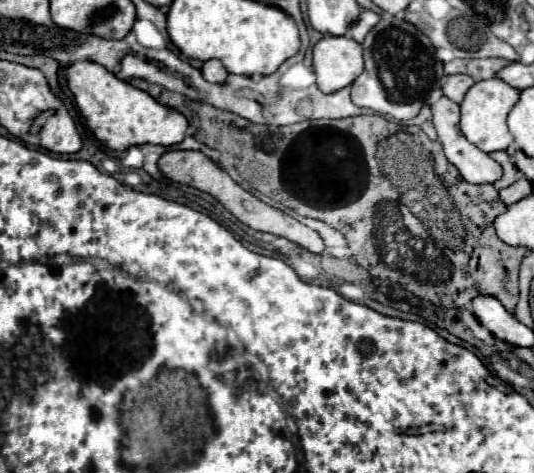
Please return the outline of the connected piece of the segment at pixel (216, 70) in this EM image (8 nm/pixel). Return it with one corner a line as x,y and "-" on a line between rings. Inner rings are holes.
212,58
212,60
206,60
206,62
204,62
204,66
202,66
202,76
204,76
208,82
218,82
218,84
222,84
222,82
226,82
228,72
226,72
226,68
222,66
220,60

